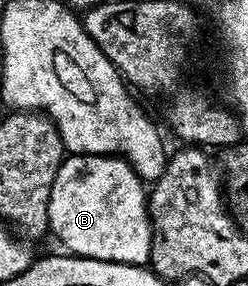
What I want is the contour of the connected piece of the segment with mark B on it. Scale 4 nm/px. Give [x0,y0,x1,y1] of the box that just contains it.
[48,156,152,266]

